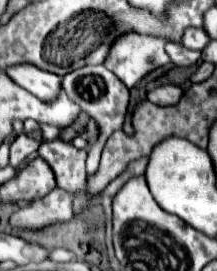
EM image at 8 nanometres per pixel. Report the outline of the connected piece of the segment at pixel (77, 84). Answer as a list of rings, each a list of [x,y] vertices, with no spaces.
[[[103,64],[101,66],[83,66],[79,70],[65,74],[63,90],[67,92],[69,100],[73,100],[85,114],[89,114],[89,118],[93,118],[99,124],[99,140],[89,148],[89,156],[87,156],[87,174],[89,172],[93,174],[99,166],[99,156],[101,156],[101,150],[103,150],[107,138],[113,132],[123,128],[127,106],[129,106],[129,90],[111,70],[103,68]]]

